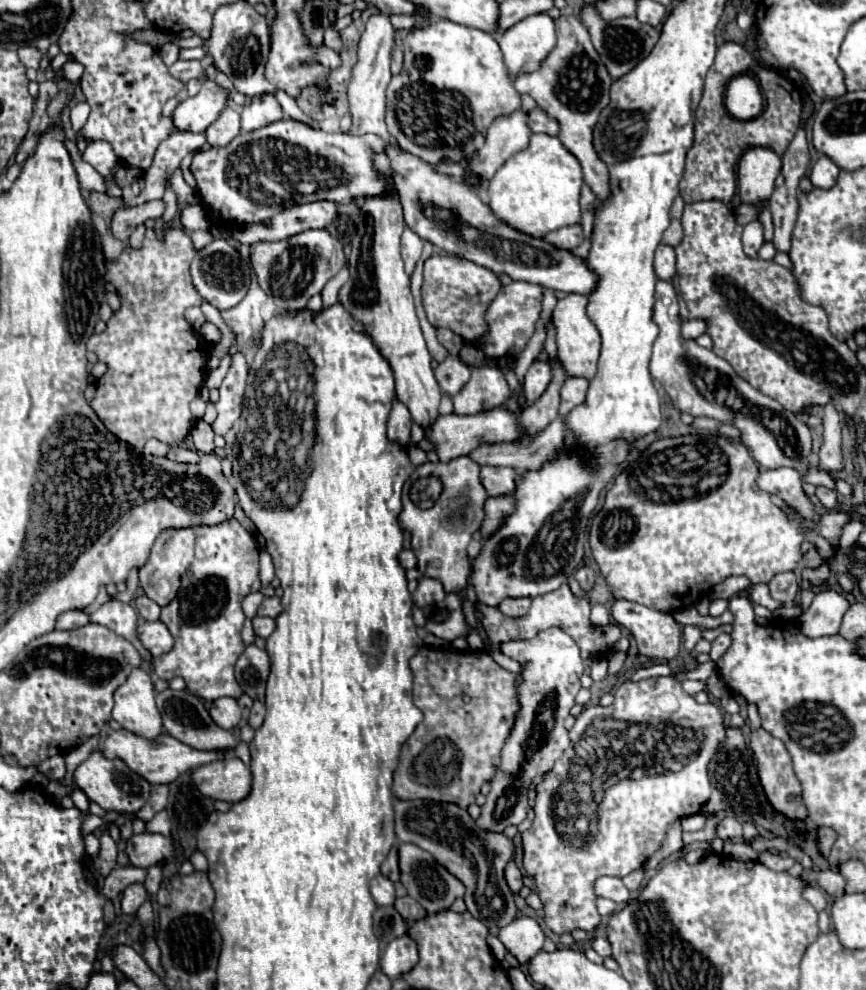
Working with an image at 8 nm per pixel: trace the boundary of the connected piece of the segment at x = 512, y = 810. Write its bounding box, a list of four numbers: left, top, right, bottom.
[476,627,586,833]

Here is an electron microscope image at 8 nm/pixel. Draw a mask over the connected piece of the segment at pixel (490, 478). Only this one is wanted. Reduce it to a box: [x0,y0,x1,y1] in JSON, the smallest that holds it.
[480,467,518,497]

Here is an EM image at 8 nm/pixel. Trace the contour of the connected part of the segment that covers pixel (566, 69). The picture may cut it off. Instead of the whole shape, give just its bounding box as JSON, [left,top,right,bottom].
[514,15,612,203]

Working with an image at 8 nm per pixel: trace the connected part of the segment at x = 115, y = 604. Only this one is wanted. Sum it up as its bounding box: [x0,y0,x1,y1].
[90,599,140,645]

